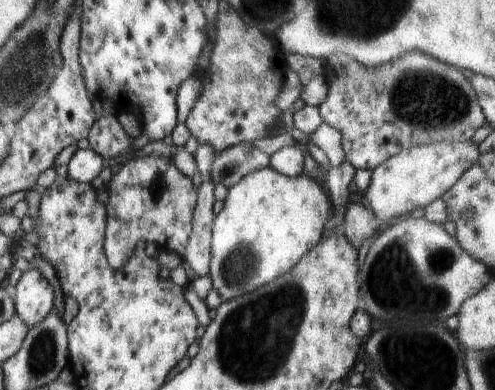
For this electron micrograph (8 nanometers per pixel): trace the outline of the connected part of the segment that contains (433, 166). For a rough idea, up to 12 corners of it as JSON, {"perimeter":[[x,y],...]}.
{"perimeter":[[468,142],[400,150],[362,200],[380,223],[426,208],[478,160]]}

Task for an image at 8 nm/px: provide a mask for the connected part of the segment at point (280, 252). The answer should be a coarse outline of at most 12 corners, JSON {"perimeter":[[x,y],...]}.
{"perimeter":[[268,166],[212,221],[221,302],[290,272],[327,233],[326,188]]}

